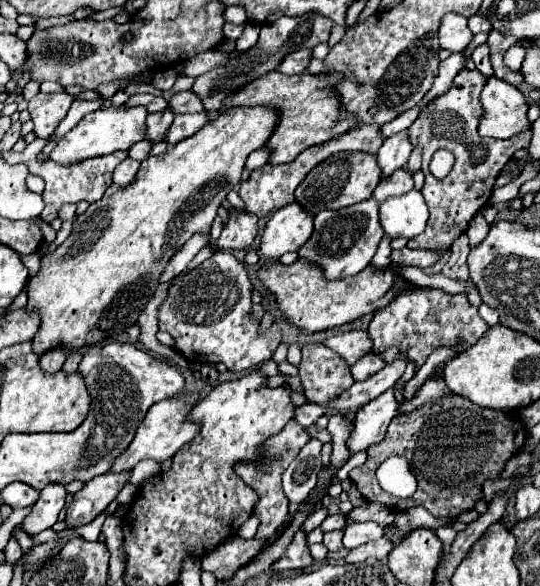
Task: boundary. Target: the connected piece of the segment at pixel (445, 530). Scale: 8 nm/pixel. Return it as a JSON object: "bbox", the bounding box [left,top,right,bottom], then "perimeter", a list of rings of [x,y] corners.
{"bbox":[434,527,456,553],"perimeter":[[[436,527],[434,531],[436,531],[438,539],[444,543],[444,553],[448,553],[450,543],[452,543],[452,541],[454,541],[454,537],[456,537],[456,531],[454,531],[452,527]]]}

